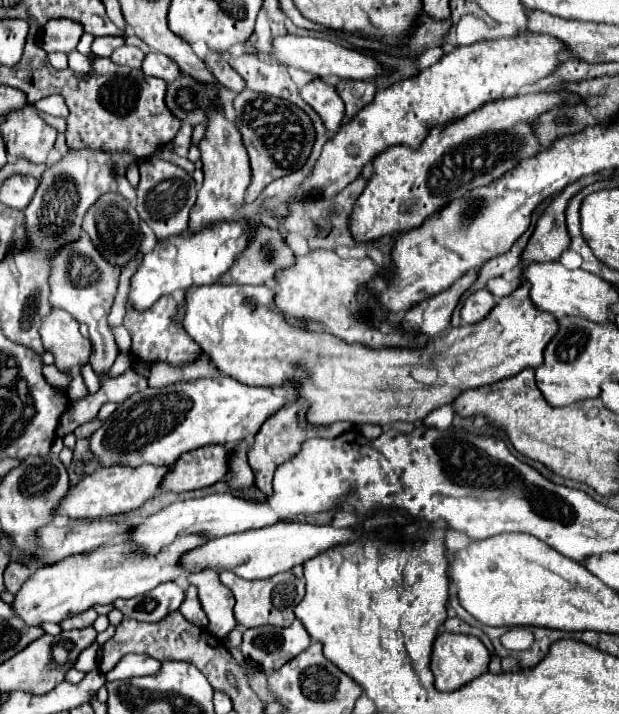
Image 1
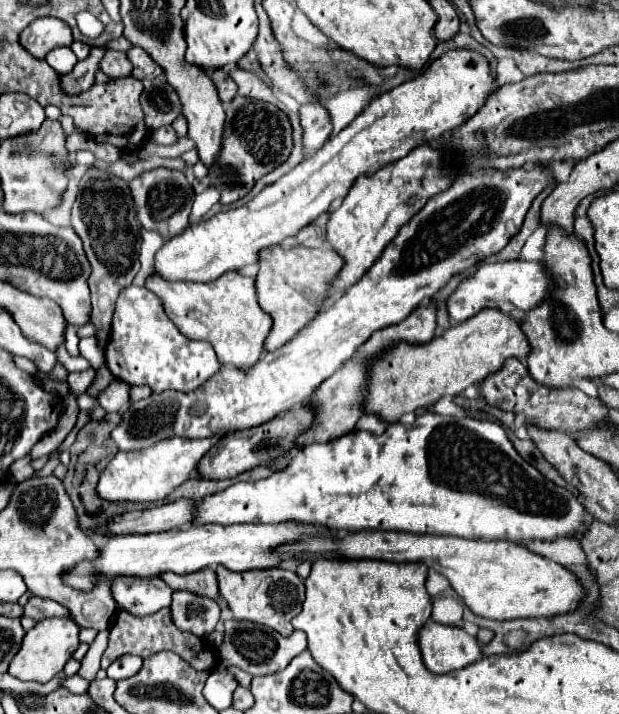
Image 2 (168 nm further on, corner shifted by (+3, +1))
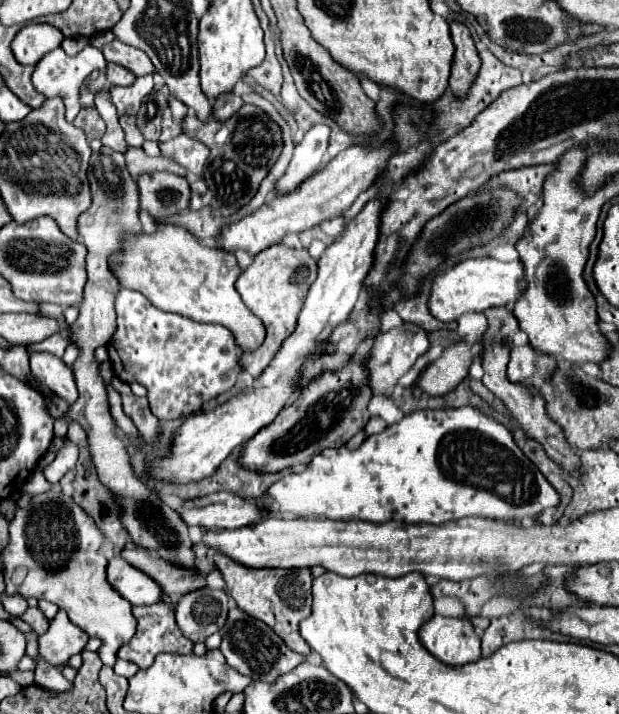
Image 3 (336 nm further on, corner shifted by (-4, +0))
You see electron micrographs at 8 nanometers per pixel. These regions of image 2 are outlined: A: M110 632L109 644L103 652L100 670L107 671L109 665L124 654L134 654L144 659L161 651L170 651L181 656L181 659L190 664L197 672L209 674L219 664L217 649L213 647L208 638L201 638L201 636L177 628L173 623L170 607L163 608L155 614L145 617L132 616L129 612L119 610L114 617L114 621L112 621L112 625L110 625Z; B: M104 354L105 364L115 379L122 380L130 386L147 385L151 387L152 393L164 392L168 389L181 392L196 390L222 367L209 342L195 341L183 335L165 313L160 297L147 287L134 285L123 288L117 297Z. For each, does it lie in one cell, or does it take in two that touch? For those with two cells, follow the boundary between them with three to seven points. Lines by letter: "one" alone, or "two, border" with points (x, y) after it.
A: one
B: one

